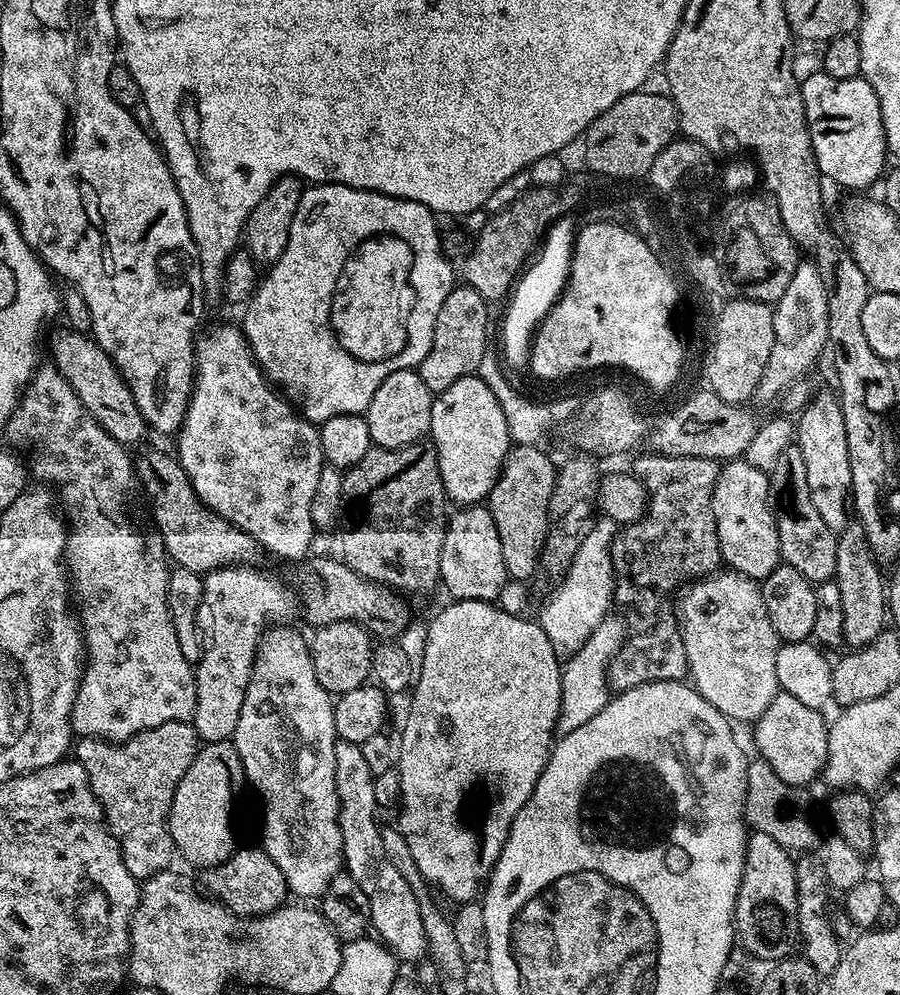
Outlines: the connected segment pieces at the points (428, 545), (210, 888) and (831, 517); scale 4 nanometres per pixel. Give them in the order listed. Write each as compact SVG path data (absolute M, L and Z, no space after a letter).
M421 442L418 444L407 444L405 448L377 448L371 450L358 461L354 467L347 469L343 473L344 478L344 499L346 501L346 516L348 520L343 525L344 533L340 536L340 552L344 563L350 566L359 576L374 581L381 586L387 586L392 590L399 590L401 593L408 592L428 592L432 587L440 584L440 555L442 554L442 542L444 541L444 531L448 528L448 517L450 515L450 501L444 495L442 486L442 474L438 470L438 454L431 443Z
M237 847L232 857L216 868L209 868L203 873L202 888L207 895L220 901L237 918L259 918L276 911L289 899L288 883L278 870L274 858L264 852L263 847Z
M817 391L807 408L799 413L794 424L794 444L802 450L806 462L806 486L810 486L810 499L814 501L822 522L826 522L832 532L840 533L850 523L852 479L850 450L846 447L846 422L835 391Z

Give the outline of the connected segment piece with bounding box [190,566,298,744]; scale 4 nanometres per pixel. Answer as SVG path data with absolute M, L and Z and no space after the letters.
M233 566L204 576L203 607L212 615L212 644L210 640L200 663L194 668L196 709L190 723L201 741L209 744L235 737L261 636L269 626L287 625L298 616L297 593L258 569L256 566Z

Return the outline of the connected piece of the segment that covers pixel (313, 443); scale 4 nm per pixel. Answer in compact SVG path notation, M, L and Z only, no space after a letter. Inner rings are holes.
M220 324L212 328L208 333L201 335L196 342L196 382L192 385L192 397L188 403L188 409L184 415L184 423L180 425L178 433L180 439L180 452L178 459L180 465L186 470L198 498L210 509L216 512L223 520L228 520L244 532L248 532L256 539L265 553L277 552L288 560L296 560L308 552L312 544L312 532L314 525L310 518L310 502L314 498L314 490L318 490L318 474L326 466L322 442L320 441L320 429L311 420L305 420L303 415L273 385L267 376L260 371L256 357L252 355L252 348L244 337L243 331L232 324Z

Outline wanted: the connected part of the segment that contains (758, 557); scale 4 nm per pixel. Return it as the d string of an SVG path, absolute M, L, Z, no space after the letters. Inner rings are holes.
M737 458L721 467L712 499L721 561L731 571L757 582L763 582L782 562L776 519L768 502L769 479L769 473Z

